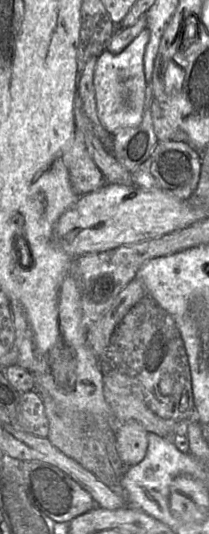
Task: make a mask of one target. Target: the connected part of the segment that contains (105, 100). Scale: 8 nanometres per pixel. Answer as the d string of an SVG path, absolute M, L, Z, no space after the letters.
M146 28L122 52L113 54L105 50L97 58L94 73L97 113L104 127L113 135L121 128L135 127L142 121L148 85L144 55L149 39L150 31Z

